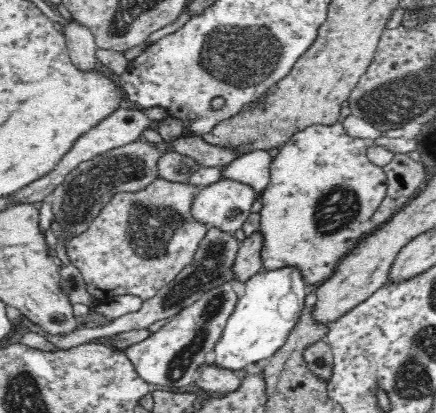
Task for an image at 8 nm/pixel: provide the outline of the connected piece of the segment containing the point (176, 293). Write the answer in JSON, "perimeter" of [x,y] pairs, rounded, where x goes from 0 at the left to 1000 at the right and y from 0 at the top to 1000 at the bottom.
{"perimeter":[[[479,550],[466,579],[456,584],[440,637],[411,656],[390,688],[374,690],[369,700],[362,700],[351,719],[328,726],[323,748],[289,758],[255,777],[250,787],[174,797],[170,804],[149,809],[147,814],[110,811],[103,818],[122,835],[122,845],[151,847],[202,831],[206,823],[218,823],[220,818],[248,818],[255,811],[264,811],[264,806],[282,806],[282,801],[300,801],[300,797],[333,797],[342,787],[351,787],[358,777],[392,770],[397,763],[411,758],[420,743],[429,743],[443,729],[461,722],[466,709],[475,709],[475,705],[493,700],[493,695],[516,690],[516,685],[541,671],[537,659],[539,627],[548,596],[548,581],[544,581],[534,564],[507,559],[500,550]]]}

